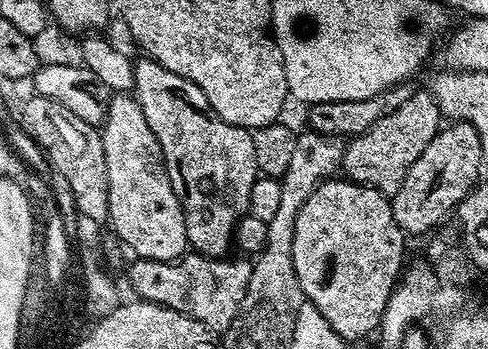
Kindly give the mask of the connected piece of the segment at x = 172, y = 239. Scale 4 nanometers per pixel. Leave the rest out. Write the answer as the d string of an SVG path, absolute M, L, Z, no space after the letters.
M117 93L109 100L109 116L105 119L101 131L103 153L107 157L107 181L109 185L109 217L117 235L124 246L133 251L139 259L151 261L167 261L172 263L186 254L187 225L185 214L181 208L181 199L175 197L175 189L171 189L171 177L167 177L165 158L161 152L155 133L151 133L151 125L147 125L147 117L143 117L143 109L136 98L129 93Z

